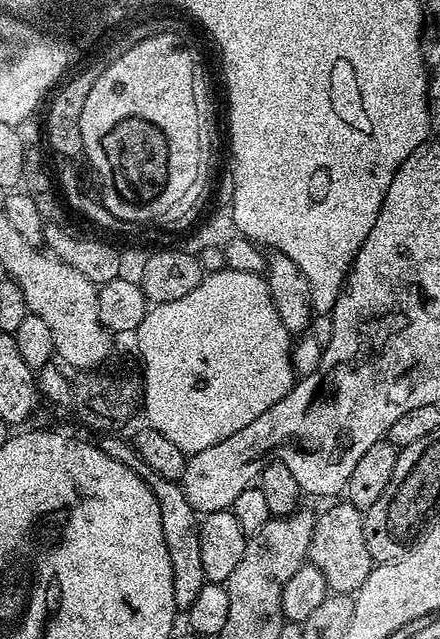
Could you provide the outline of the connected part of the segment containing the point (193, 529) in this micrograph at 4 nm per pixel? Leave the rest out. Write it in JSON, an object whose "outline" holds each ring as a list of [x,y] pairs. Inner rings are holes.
{"outline":[[[121,435],[102,436],[99,447],[107,455],[111,455],[111,459],[119,459],[119,463],[131,467],[131,471],[142,477],[157,496],[159,515],[163,519],[163,539],[167,539],[167,555],[171,555],[171,579],[175,587],[175,603],[178,610],[188,611],[207,582],[203,571],[203,559],[199,559],[199,517],[191,507],[191,503],[187,503],[185,490],[178,482],[157,475],[137,454],[134,446],[128,440],[125,442]]]}

